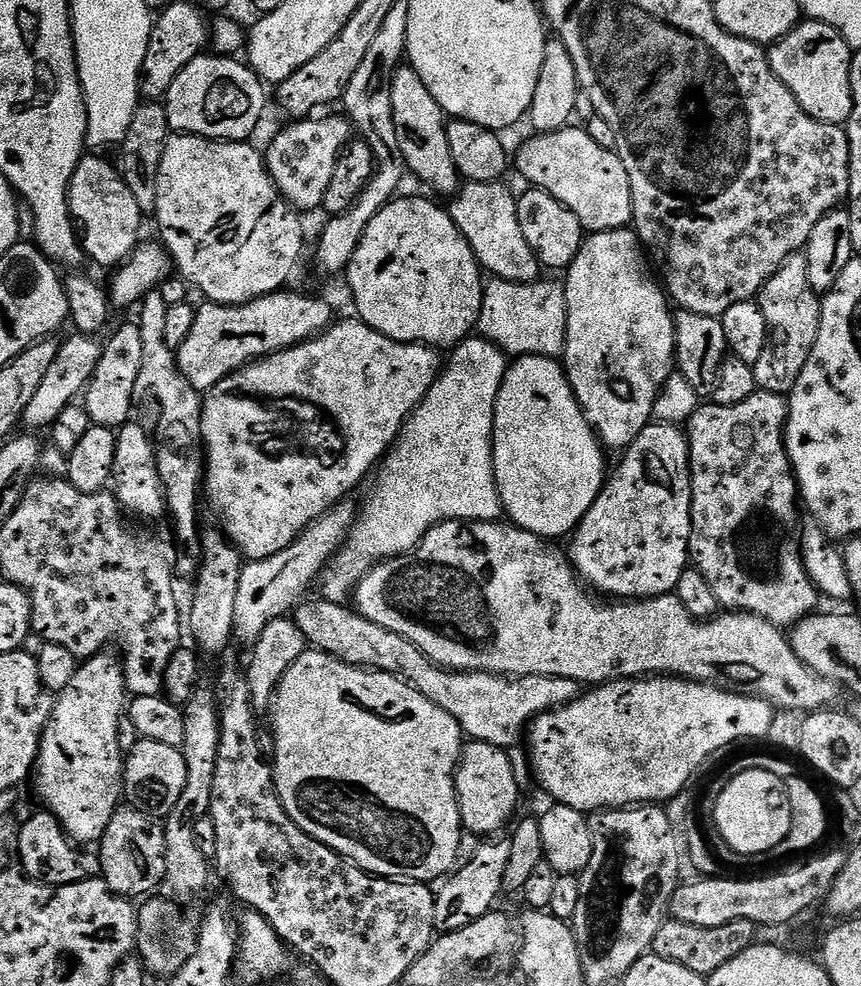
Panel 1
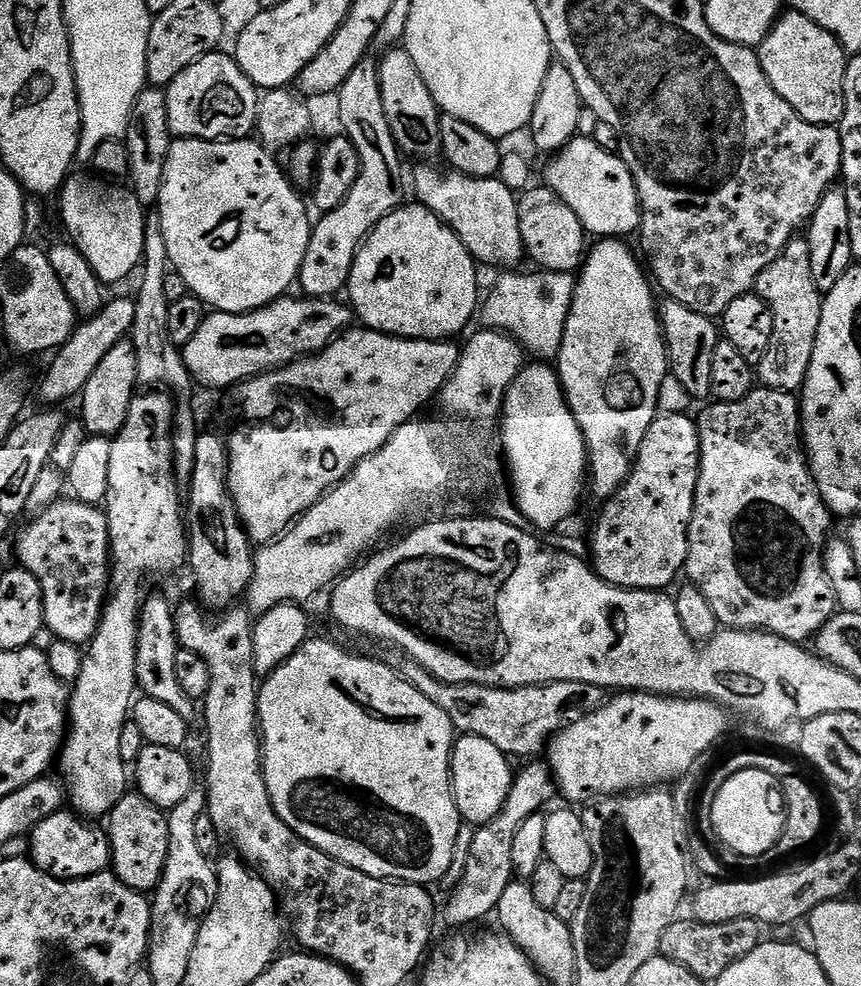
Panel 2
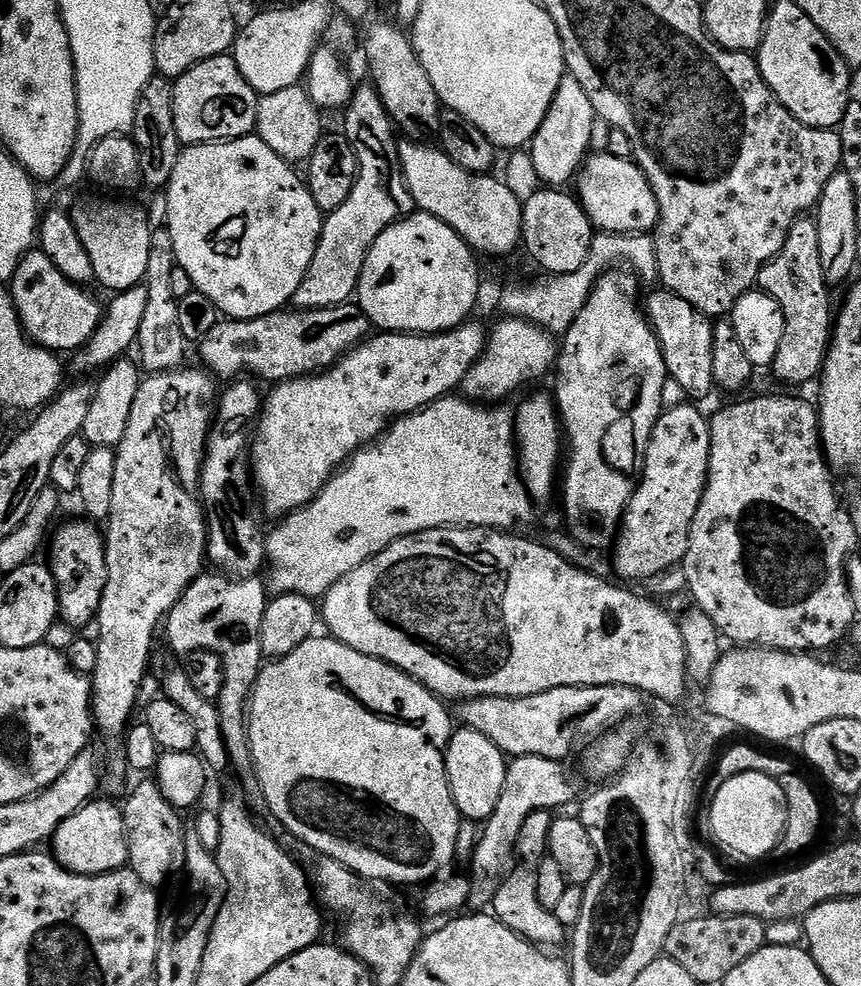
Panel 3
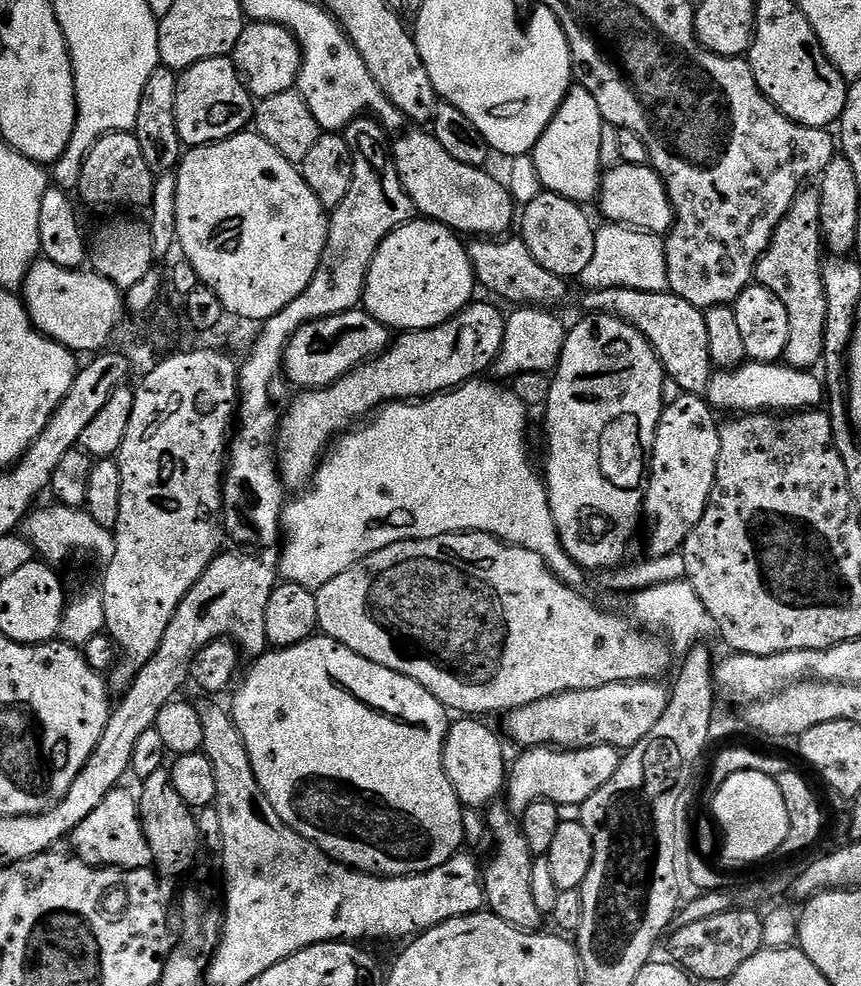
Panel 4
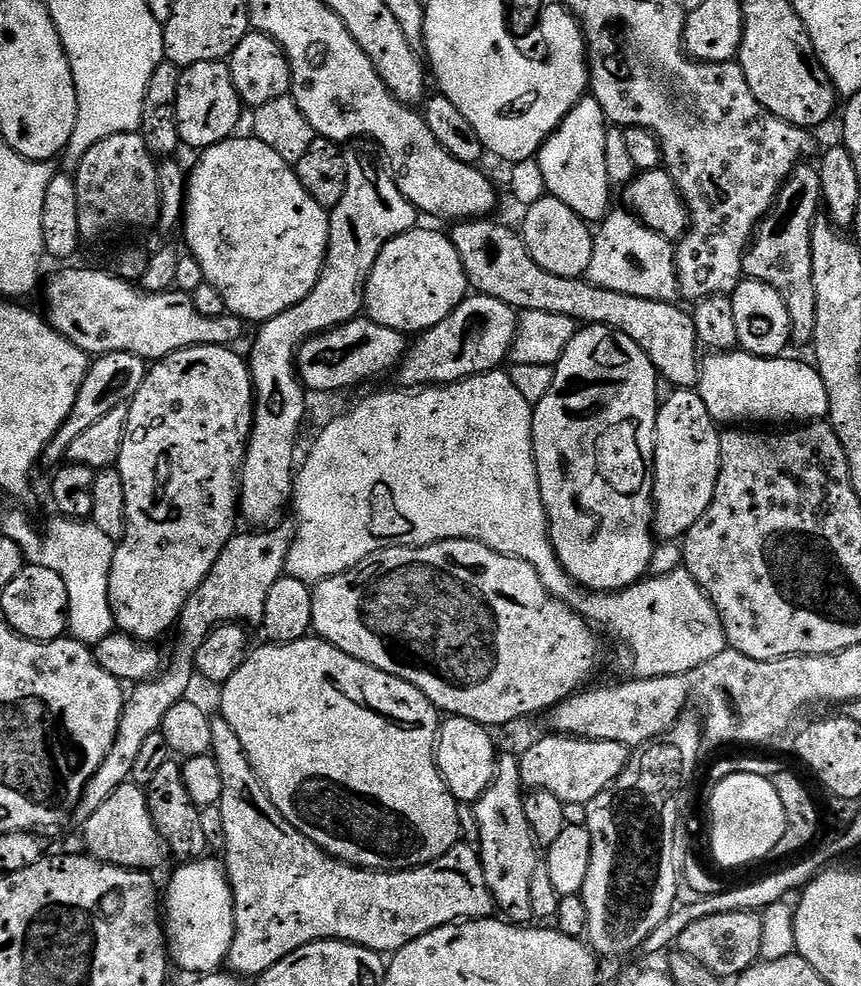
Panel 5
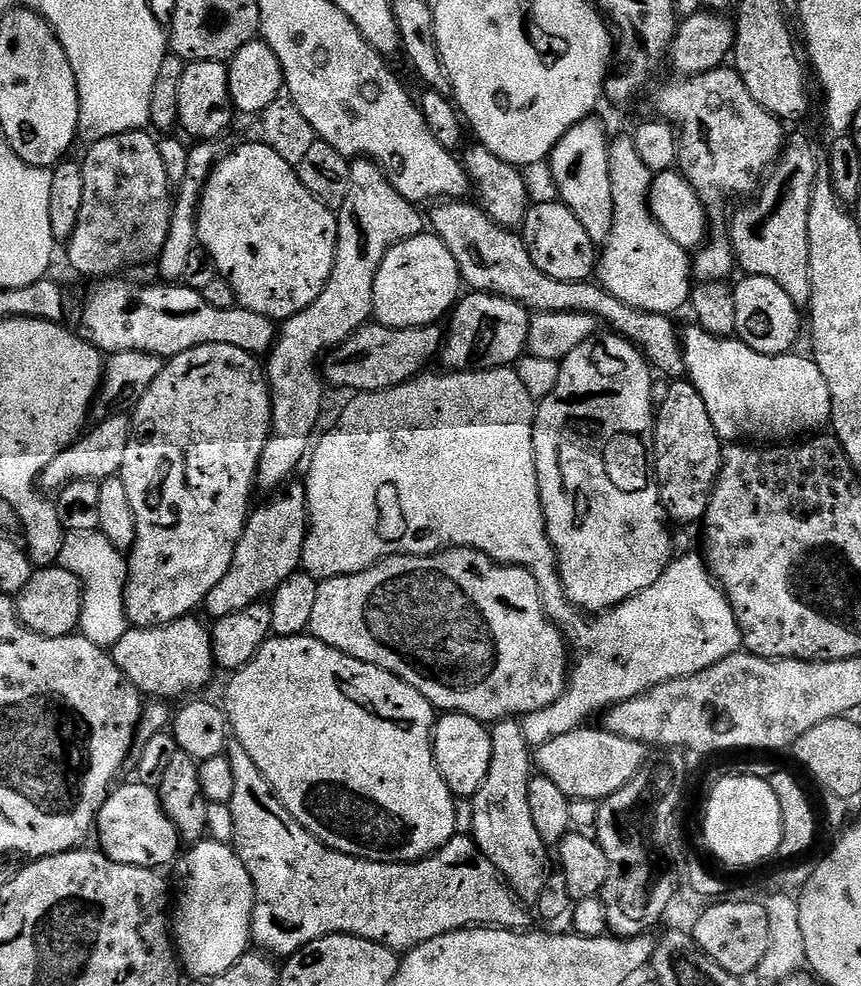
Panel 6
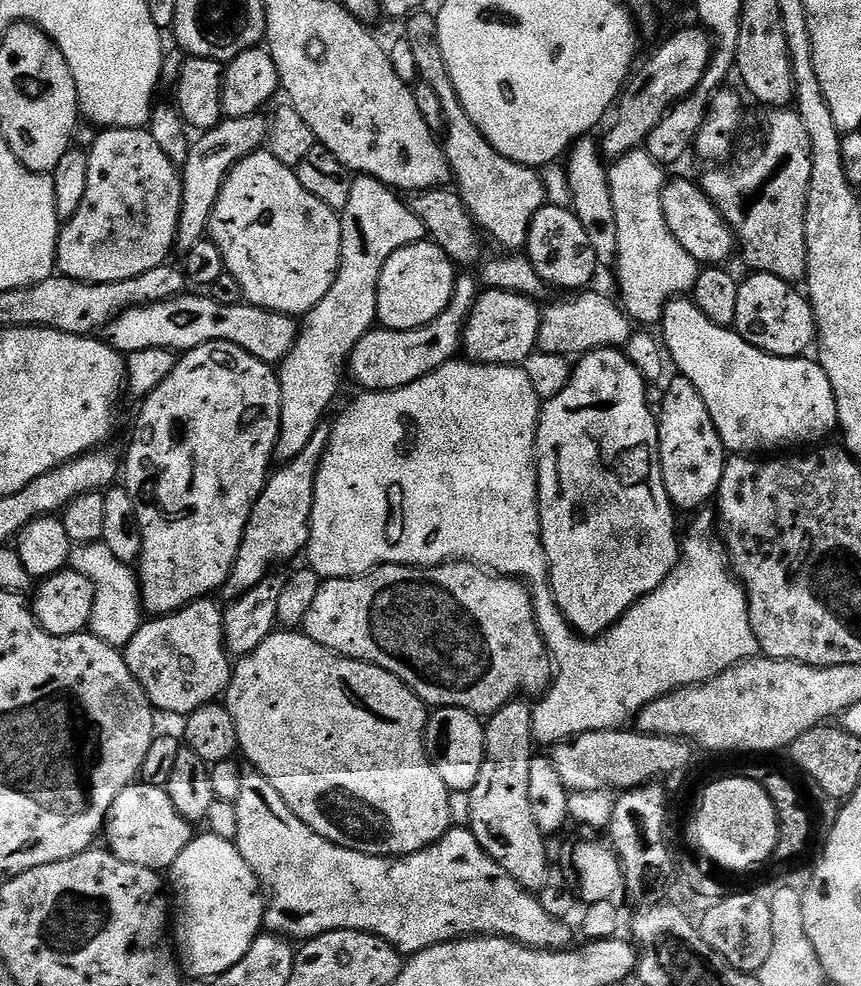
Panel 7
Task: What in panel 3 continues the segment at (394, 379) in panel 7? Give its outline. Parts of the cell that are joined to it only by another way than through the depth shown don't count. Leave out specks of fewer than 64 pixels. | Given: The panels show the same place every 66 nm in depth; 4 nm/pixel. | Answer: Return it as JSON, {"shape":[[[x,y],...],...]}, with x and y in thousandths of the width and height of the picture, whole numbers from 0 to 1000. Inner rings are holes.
{"shape":[[[405,306],[369,314],[323,315],[294,325],[260,323],[249,331],[249,335],[244,335],[244,339],[239,339],[237,345],[231,346],[230,353],[237,364],[236,372],[247,382],[279,383],[292,379],[294,382],[303,381],[307,385],[324,387],[384,373],[396,361],[408,357],[415,349],[422,349],[429,340],[426,320],[417,307]]]}

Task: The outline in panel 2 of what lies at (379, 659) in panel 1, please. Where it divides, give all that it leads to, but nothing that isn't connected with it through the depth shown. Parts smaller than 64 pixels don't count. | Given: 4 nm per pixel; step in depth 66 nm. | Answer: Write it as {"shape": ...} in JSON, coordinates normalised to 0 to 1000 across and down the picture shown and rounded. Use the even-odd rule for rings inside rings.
{"shape":[[[470,668],[467,676],[468,685],[509,720],[513,720],[523,728],[526,738],[531,743],[541,746],[554,746],[564,748],[564,753],[574,753],[578,761],[583,761],[587,767],[598,769],[598,767],[613,767],[609,769],[623,769],[633,762],[638,751],[652,742],[654,738],[661,738],[667,732],[671,732],[677,726],[684,726],[691,718],[696,718],[703,713],[703,699],[691,698],[676,692],[643,692],[642,694],[621,694],[610,698],[575,698],[574,696],[560,696],[559,694],[519,694],[509,688],[504,688],[495,681],[490,674],[483,673],[480,669]]]}

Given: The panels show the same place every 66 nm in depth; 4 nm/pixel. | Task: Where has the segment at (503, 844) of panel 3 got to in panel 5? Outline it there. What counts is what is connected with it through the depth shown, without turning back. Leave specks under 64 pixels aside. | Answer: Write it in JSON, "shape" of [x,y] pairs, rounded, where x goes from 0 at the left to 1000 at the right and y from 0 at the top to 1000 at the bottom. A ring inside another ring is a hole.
{"shape":[[[628,745],[616,761],[603,764],[604,784],[610,800],[643,805],[657,815],[682,816],[699,801],[708,799],[729,775],[732,761],[726,755],[703,751],[678,751],[675,746]]]}

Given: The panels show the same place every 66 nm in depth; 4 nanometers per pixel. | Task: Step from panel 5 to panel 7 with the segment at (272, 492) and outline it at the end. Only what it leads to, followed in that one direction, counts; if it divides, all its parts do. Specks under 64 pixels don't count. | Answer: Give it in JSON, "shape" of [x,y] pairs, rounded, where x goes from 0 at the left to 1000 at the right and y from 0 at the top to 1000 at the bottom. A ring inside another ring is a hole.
{"shape":[[[415,177],[409,184],[407,205],[402,205],[402,209],[394,216],[397,229],[397,258],[388,290],[383,290],[383,294],[379,294],[379,302],[374,302],[374,306],[369,306],[369,310],[361,312],[352,322],[341,355],[332,359],[330,366],[323,370],[328,396],[328,424],[325,443],[321,449],[322,468],[333,469],[351,460],[351,456],[355,456],[355,448],[365,444],[365,436],[369,436],[377,429],[376,421],[395,398],[395,384],[402,381],[404,362],[409,360],[411,351],[416,351],[416,347],[420,347],[423,340],[432,336],[438,328],[439,286],[444,282],[444,270],[448,270],[448,262],[453,262],[453,258],[472,249],[487,247],[494,242],[495,236],[490,225],[485,225],[477,210],[470,204],[468,207],[463,201],[466,202],[456,192],[433,178]]]}

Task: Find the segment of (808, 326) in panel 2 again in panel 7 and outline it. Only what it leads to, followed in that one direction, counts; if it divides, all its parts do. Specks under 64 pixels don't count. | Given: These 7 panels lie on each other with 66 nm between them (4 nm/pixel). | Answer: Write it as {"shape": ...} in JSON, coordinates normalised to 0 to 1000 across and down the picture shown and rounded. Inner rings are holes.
{"shape":[[[919,109],[904,110],[891,116],[892,131],[887,134],[887,143],[879,150],[862,155],[855,171],[841,170],[846,168],[823,169],[827,171],[818,180],[812,180],[811,186],[841,220],[841,226],[850,232],[862,256],[864,252],[864,264],[873,276],[889,276],[916,286],[929,286],[938,279],[934,218],[943,171],[941,135],[936,133],[929,117]]]}

